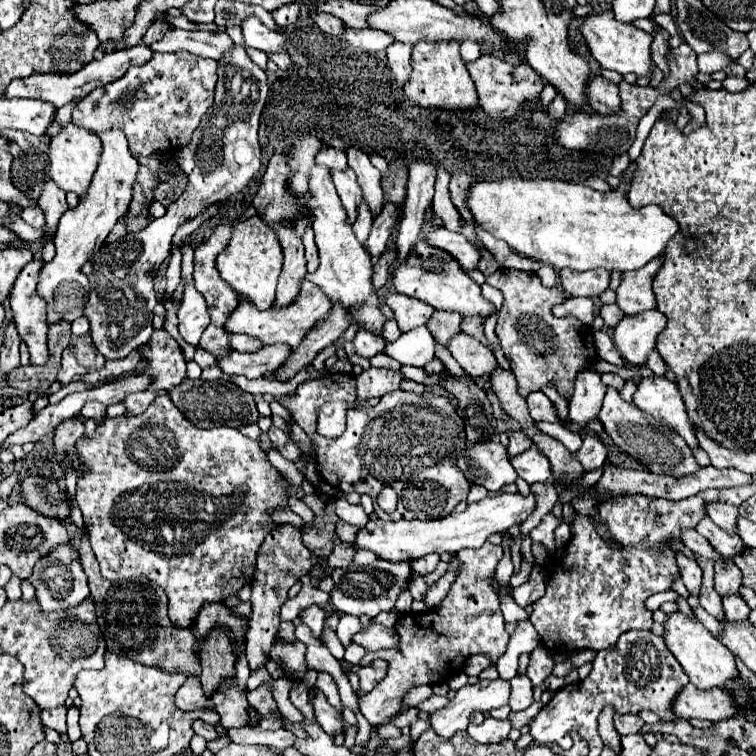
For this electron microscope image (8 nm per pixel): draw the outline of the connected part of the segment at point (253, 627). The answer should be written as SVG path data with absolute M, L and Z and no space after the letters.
M281 524L279 528L275 528L275 532L267 534L267 540L261 544L259 548L259 556L257 556L257 570L255 570L255 580L251 580L253 586L253 596L251 596L251 604L253 604L253 612L249 618L249 630L245 636L245 658L249 662L251 672L255 672L257 668L265 666L271 656L271 646L275 642L281 618L281 606L285 604L285 600L289 598L287 592L289 588L311 570L313 566L313 554L311 550L303 544L301 540L301 532L289 524Z

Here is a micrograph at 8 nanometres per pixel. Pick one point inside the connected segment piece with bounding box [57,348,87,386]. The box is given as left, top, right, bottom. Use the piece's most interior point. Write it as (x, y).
(70, 369)

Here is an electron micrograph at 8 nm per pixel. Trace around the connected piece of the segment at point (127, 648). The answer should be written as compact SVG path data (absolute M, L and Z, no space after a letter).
M87 534L79 544L81 566L89 578L91 600L95 606L95 616L99 630L105 636L109 652L131 658L143 666L153 666L167 674L183 674L185 678L199 678L201 664L195 652L195 636L189 630L175 628L167 616L167 594L157 584L147 578L133 578L127 582L109 582L101 576L99 564L89 548Z

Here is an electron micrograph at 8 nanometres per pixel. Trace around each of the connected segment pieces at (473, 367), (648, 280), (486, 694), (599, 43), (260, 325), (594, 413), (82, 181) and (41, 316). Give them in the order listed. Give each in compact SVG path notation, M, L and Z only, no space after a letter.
M463 332L449 342L449 352L471 376L491 376L497 368L493 350Z
M661 256L651 264L639 268L639 272L623 272L623 282L617 288L617 306L627 316L637 316L645 310L655 310L657 300L653 294L653 278L661 268Z
M479 680L477 684L465 684L459 688L457 696L439 712L433 712L429 722L431 728L443 736L451 738L459 730L467 730L469 716L473 712L491 712L509 702L511 686L507 680Z
M597 12L591 14L583 26L581 32L585 36L585 42L591 50L591 54L595 56L595 60L601 64L601 68L607 70L617 70L619 74L635 74L637 78L647 78L651 80L655 62L651 58L651 42L653 36L631 26L631 24L621 24L619 20L615 20L613 12Z
M303 280L303 292L299 292L299 300L295 300L291 308L269 308L261 312L255 306L251 306L247 298L243 298L239 308L235 308L235 312L227 318L225 328L231 334L257 336L263 344L291 344L291 348L297 348L301 340L307 336L307 332L329 312L331 312L331 300L327 300L325 292L317 284Z
M589 368L587 372L579 372L579 378L575 380L575 392L569 400L569 416L581 426L587 426L589 422L597 420L601 402L605 398L605 386L601 382L601 376L595 372L595 368Z
M69 124L61 130L59 136L51 138L51 148L49 148L49 164L51 164L51 178L53 182L65 190L65 192L75 192L77 196L87 194L91 178L95 174L95 166L99 164L101 158L101 140L97 134L87 132L75 124Z
M33 260L33 264L27 264L27 268L23 268L23 272L19 274L19 280L15 282L15 288L11 290L9 296L15 326L21 340L29 348L31 364L45 364L49 360L47 322L45 322L47 310L43 298L35 292L41 264L43 264L41 260Z

